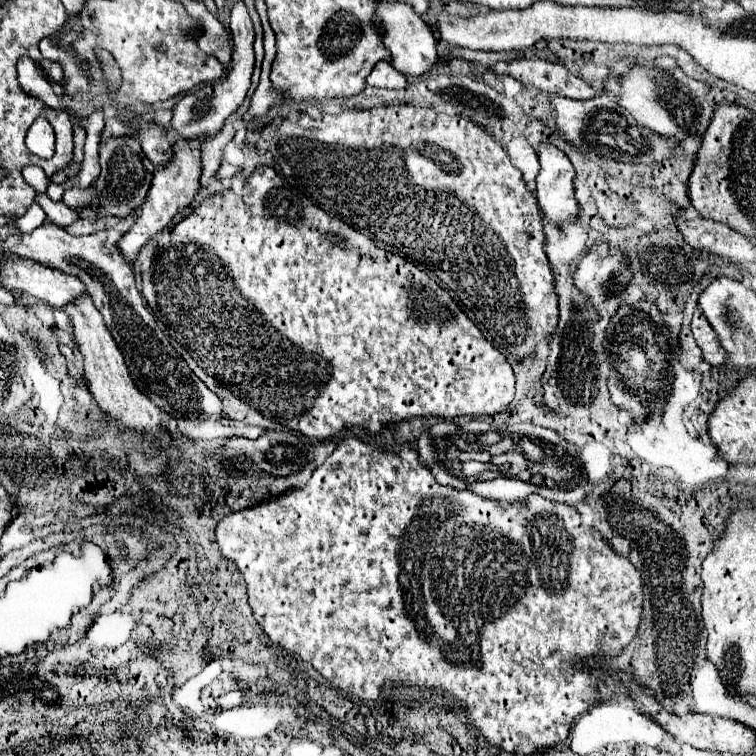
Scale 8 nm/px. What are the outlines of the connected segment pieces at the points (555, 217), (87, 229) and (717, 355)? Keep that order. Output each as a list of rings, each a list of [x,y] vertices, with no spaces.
[[[540,143],[538,159],[538,201],[546,211],[548,219],[560,227],[564,221],[574,219],[578,215],[578,201],[574,197],[572,187],[574,167],[570,159],[550,143]]]
[[[76,221],[76,223],[72,223],[72,225],[66,225],[64,229],[66,229],[70,235],[83,236],[97,233],[100,229],[104,229],[106,225],[110,225],[110,223],[112,223],[112,221],[96,221],[96,223],[92,223],[92,221]]]
[[[700,307],[694,309],[692,333],[694,333],[694,339],[696,339],[698,347],[702,349],[704,361],[708,361],[710,365],[722,365],[722,363],[726,361],[726,351],[722,349],[718,335],[716,335],[714,329],[710,327],[708,319],[702,315]]]

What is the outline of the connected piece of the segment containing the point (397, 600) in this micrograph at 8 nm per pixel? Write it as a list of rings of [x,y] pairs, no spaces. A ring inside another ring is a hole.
[[[348,435],[344,441],[340,441],[340,445],[336,447],[336,451],[332,455],[326,457],[324,465],[320,465],[314,473],[312,473],[312,479],[300,487],[300,489],[294,489],[292,493],[288,495],[282,495],[282,497],[276,497],[276,499],[270,499],[258,507],[252,507],[252,509],[246,509],[246,511],[240,511],[240,513],[232,513],[228,517],[224,517],[218,527],[216,527],[216,541],[220,545],[220,551],[226,559],[234,559],[234,563],[240,567],[244,579],[246,579],[246,585],[248,585],[248,603],[252,607],[252,613],[256,617],[256,621],[260,623],[260,627],[266,631],[266,635],[270,637],[270,641],[282,645],[284,649],[300,655],[304,661],[312,663],[312,667],[332,683],[332,687],[336,687],[338,691],[342,693],[348,693],[348,695],[354,695],[354,697],[360,697],[364,701],[368,699],[378,699],[380,697],[380,689],[388,683],[388,689],[396,687],[396,685],[414,685],[414,687],[430,687],[434,691],[442,691],[446,697],[456,697],[458,701],[462,701],[474,721],[474,727],[480,729],[480,733],[496,747],[502,747],[510,753],[516,753],[516,755],[532,755],[536,749],[542,749],[542,747],[554,747],[558,743],[562,743],[566,737],[568,737],[568,731],[570,731],[570,725],[574,721],[576,715],[584,713],[590,705],[602,701],[602,699],[608,699],[612,697],[612,689],[604,683],[604,681],[598,681],[598,679],[592,679],[586,671],[580,669],[582,663],[578,663],[578,669],[576,669],[576,663],[574,659],[586,659],[590,655],[594,657],[614,657],[614,655],[620,655],[622,649],[634,639],[636,631],[638,631],[638,625],[642,621],[642,593],[644,593],[644,579],[640,575],[640,571],[626,559],[622,557],[620,553],[616,553],[604,539],[596,537],[594,529],[590,527],[584,527],[580,523],[580,515],[574,507],[568,507],[568,505],[560,505],[560,503],[552,503],[548,499],[544,499],[542,495],[530,495],[526,503],[508,503],[506,507],[498,501],[492,501],[492,499],[486,499],[486,497],[480,497],[472,491],[458,491],[454,487],[446,487],[446,485],[440,485],[432,473],[420,465],[418,461],[418,453],[414,447],[404,447],[404,445],[396,445],[396,447],[388,447],[388,449],[380,449],[380,447],[370,447],[368,443],[364,443],[362,439],[354,437],[354,435]],[[502,517],[510,517],[510,525],[518,525],[518,529],[522,529],[522,533],[450,533],[450,529],[462,529],[462,525],[482,525],[482,529],[494,529],[494,525],[502,525]],[[538,521],[546,521],[546,533],[534,533],[534,525],[538,525]],[[434,551],[436,551],[436,601],[434,601]]]

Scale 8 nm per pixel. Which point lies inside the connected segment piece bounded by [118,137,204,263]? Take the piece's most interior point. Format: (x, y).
(175, 184)

